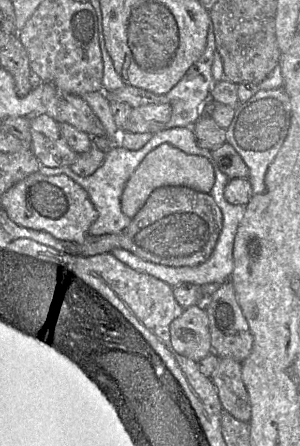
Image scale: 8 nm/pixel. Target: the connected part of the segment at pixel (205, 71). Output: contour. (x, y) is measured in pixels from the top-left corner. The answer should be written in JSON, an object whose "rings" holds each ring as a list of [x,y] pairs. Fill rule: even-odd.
{"rings":[[[210,20],[210,25],[207,32],[207,41],[204,48],[204,51],[200,58],[187,70],[184,76],[178,81],[178,83],[166,94],[169,101],[168,103],[172,107],[172,115],[168,123],[166,124],[167,128],[174,127],[192,127],[194,123],[202,117],[202,109],[206,104],[206,98],[209,96],[212,98],[213,85],[216,83],[213,80],[212,76],[212,63],[213,63],[213,54],[216,49],[215,35],[213,30],[213,25]]]}

